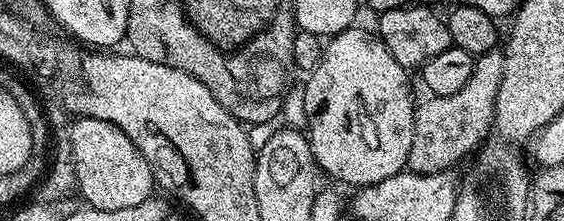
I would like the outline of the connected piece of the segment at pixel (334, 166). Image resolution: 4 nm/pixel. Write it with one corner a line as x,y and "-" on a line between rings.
353,28
343,30
335,38
331,39
324,46
324,55
318,64
318,68
314,68
307,75
308,82
303,83
304,99
306,100
306,116
308,117
308,125
306,127
306,137
308,143
312,146
312,155
316,161
317,167
321,171
324,170
332,178
337,178
340,182
345,182
351,188
359,188
362,186
373,186
382,180
390,180
390,176
401,173
407,167
408,157
410,156
410,144
414,140
414,116
416,115
416,106
412,102
412,86
408,83
410,78
409,71
398,64
398,60
394,60
394,56
390,56
390,52
384,47
383,42
375,33
367,34
364,30

